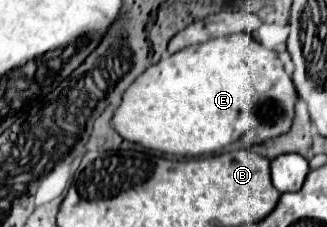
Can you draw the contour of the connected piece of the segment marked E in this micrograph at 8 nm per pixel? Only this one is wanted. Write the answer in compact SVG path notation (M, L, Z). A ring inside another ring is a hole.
M232 34L188 46L146 68L124 92L120 106L114 110L112 126L124 140L150 150L174 156L206 156L202 154L202 146L220 146L222 150L240 140L248 130L252 130L254 144L288 132L294 118L294 92L294 84L276 52L258 44L250 34Z

